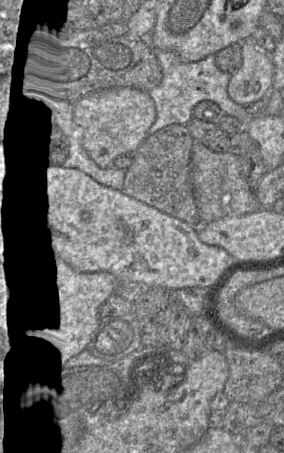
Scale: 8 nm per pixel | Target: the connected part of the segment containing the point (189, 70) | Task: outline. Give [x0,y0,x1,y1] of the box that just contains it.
[148,49,255,136]

